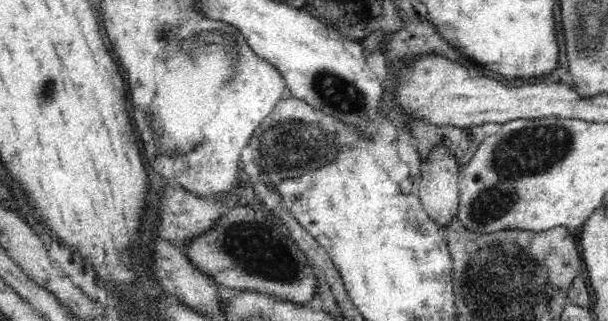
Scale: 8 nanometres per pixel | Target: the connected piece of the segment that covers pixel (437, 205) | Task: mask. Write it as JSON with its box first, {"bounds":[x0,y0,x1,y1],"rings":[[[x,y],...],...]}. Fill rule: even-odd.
{"bounds":[414,146,461,229],"rings":[[[439,146],[432,148],[428,160],[428,174],[414,180],[415,192],[421,198],[425,212],[434,224],[444,229],[456,218],[461,176],[455,156]]]}

